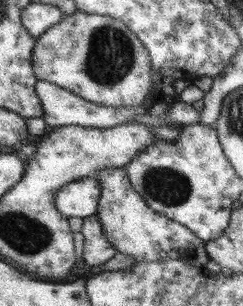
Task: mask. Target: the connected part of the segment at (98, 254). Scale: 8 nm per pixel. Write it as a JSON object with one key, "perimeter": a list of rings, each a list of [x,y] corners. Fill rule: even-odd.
{"perimeter":[[[94,215],[83,219],[81,234],[84,236],[83,260],[91,267],[104,264],[118,254],[118,251],[107,239],[99,218]]]}

